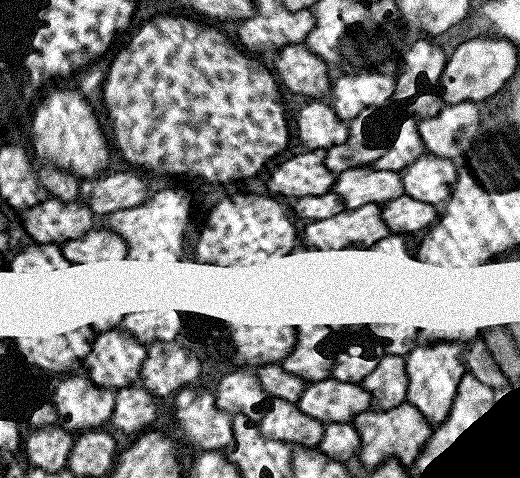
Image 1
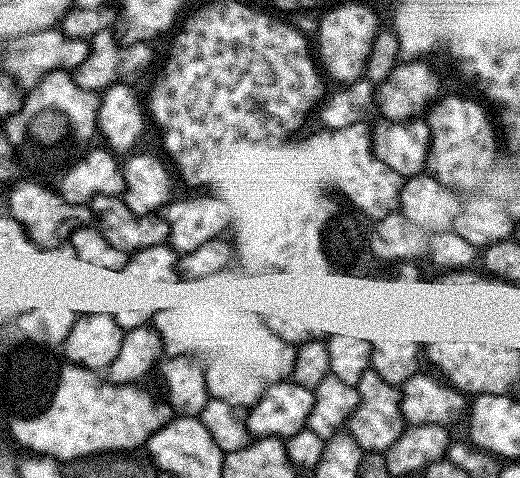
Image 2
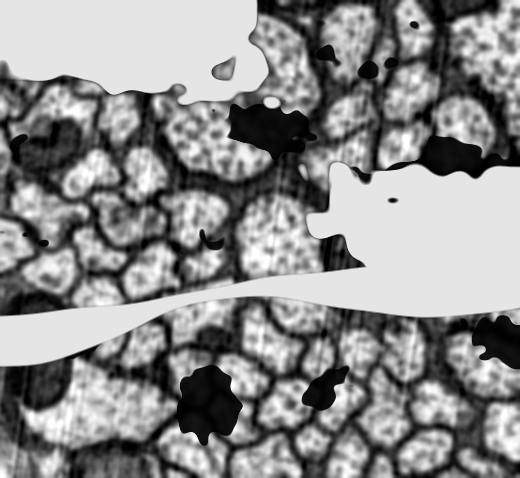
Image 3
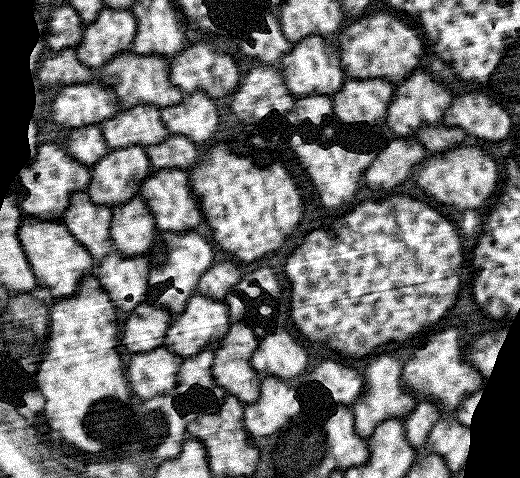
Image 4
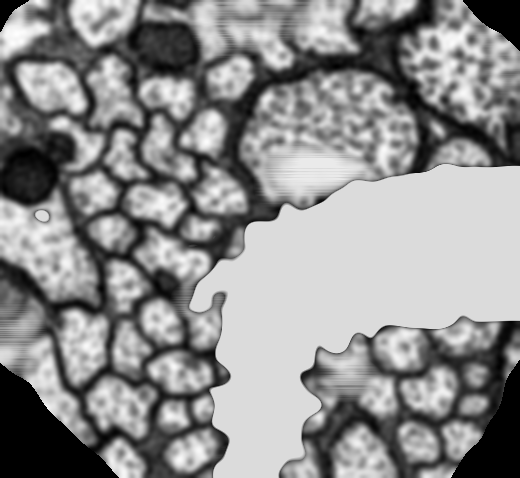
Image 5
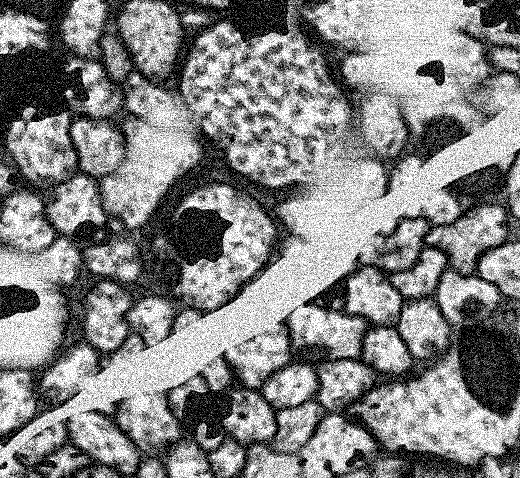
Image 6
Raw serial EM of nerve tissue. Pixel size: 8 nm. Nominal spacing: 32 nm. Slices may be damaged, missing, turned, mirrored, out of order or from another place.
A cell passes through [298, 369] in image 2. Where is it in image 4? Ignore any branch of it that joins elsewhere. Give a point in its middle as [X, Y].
[178, 152]

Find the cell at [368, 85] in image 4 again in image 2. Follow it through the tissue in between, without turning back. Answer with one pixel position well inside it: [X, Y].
[401, 149]

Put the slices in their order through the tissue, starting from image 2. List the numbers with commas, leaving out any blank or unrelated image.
2, 3, 1, 6, 5, 4

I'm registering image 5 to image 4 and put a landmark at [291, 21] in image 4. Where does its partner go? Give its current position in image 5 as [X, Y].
[412, 397]

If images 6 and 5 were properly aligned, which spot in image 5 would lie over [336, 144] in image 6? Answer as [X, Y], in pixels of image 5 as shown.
[252, 121]

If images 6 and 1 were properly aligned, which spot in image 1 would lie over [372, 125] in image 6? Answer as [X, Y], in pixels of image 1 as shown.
[292, 78]

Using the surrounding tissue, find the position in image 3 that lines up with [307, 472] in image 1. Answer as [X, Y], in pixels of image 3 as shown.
[359, 451]

